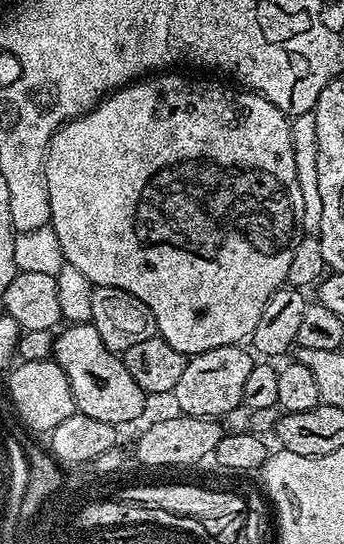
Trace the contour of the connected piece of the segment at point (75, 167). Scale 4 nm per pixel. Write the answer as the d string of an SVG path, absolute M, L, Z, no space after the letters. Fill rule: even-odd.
M164 71L124 85L109 93L90 112L65 121L52 137L44 159L44 178L52 216L50 224L54 235L58 235L58 247L62 247L65 262L78 267L94 287L118 287L130 291L130 295L138 295L154 315L158 336L170 343L174 351L185 355L205 353L214 347L240 345L251 338L262 316L262 307L266 307L277 289L288 280L290 259L294 259L296 242L304 224L302 187L298 187L298 171L294 171L289 118L262 93L235 88L219 85L216 81L195 81L192 77L183 77L180 71Z

